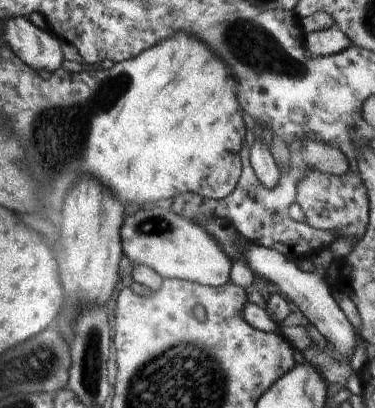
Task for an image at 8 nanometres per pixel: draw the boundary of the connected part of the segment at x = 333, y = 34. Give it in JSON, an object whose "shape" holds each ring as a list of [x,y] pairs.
{"shape":[[[337,27],[305,33],[304,47],[311,56],[330,56],[345,51],[352,43]]]}

